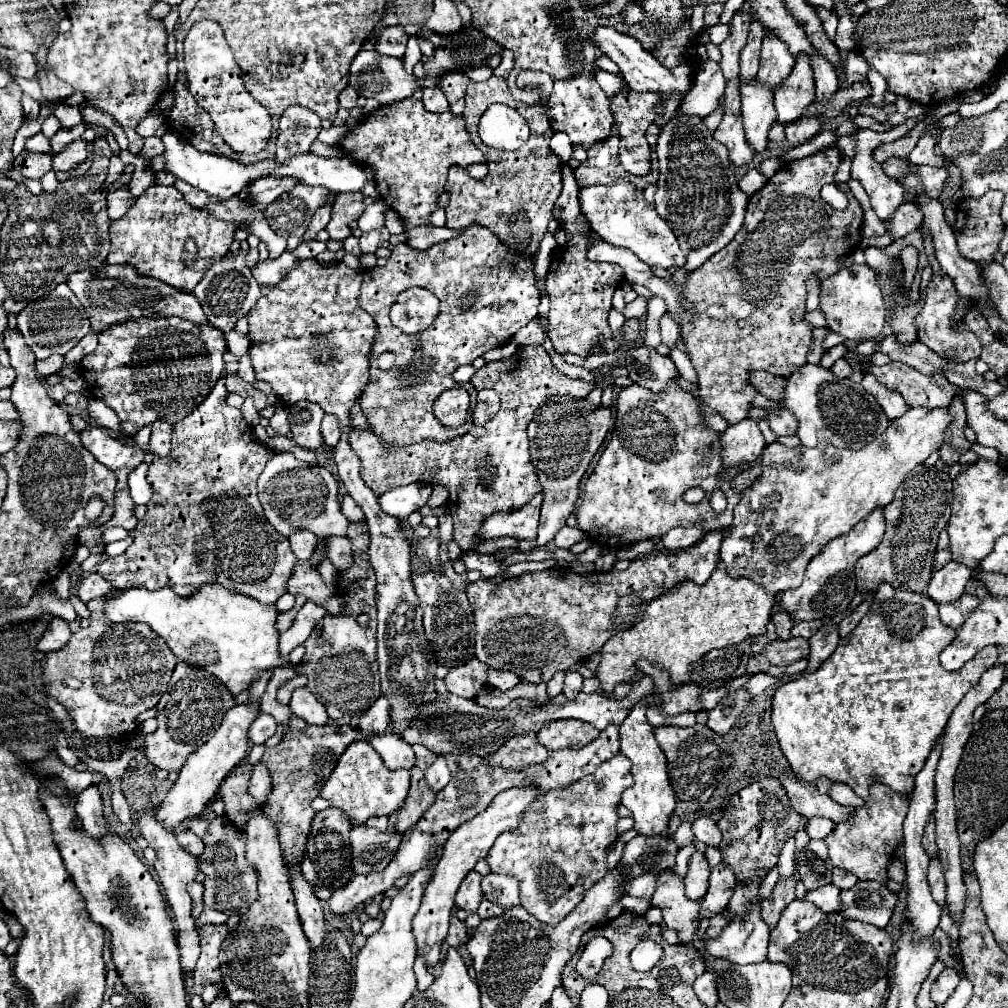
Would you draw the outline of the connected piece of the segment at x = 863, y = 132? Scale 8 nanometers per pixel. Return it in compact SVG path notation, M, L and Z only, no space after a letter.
M907 119L903 124L893 127L889 131L879 133L878 131L872 131L872 129L858 129L858 131L852 135L852 139L856 141L856 147L854 147L854 149L856 149L856 155L854 155L854 159L852 159L852 171L850 171L850 173L852 173L852 177L858 179L858 181L862 183L862 187L866 189L866 193L868 193L868 197L870 197L870 201L872 201L872 207L874 207L874 211L876 211L876 215L878 215L880 219L890 217L890 215L898 209L898 205L904 201L904 187L902 187L898 181L890 179L890 177L884 173L882 165L874 159L874 149L876 149L880 143L889 143L908 136L916 124L915 119Z

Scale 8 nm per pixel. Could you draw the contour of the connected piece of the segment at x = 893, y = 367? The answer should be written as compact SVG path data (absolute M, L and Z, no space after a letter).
M858 361L858 363L862 367L862 373L872 373L888 389L898 391L908 407L918 407L918 405L930 409L948 407L958 389L956 385L950 385L950 381L942 377L942 373L922 375L904 363L890 361L884 367L874 367L866 361Z

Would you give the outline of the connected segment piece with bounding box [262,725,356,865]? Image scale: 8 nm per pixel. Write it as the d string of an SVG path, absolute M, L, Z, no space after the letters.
M308 725L304 731L288 731L280 745L266 749L262 763L272 777L272 793L268 795L262 811L272 819L278 829L278 841L282 847L284 865L300 865L306 855L306 841L310 825L316 815L310 801L320 795L320 789L336 767L346 747L356 741L356 729L350 725Z

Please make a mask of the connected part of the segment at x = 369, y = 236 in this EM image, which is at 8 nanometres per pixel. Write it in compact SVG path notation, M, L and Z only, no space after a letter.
M382 227L382 229L378 229L378 231L364 233L364 235L360 237L360 249L362 249L362 253L374 253L374 251L378 249L380 241L382 241L382 239L388 239L388 237L390 237L390 233L388 233L386 227Z

